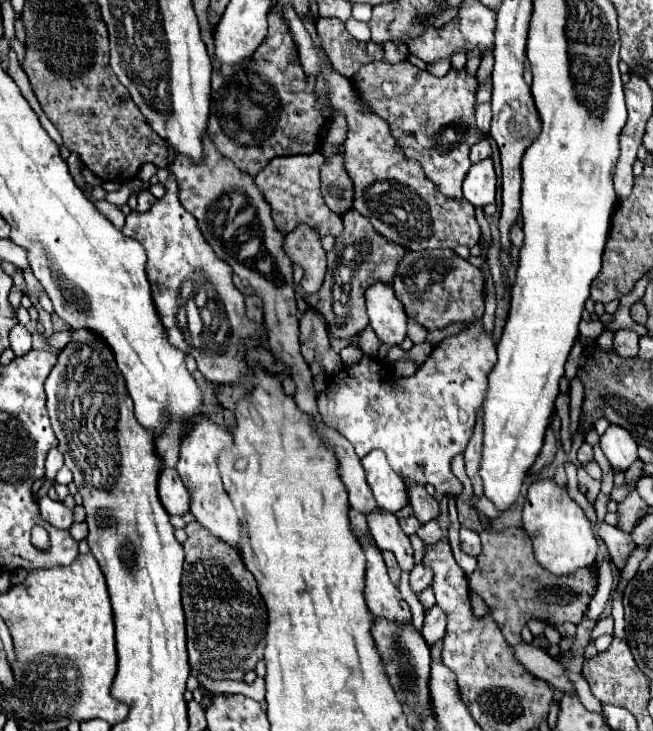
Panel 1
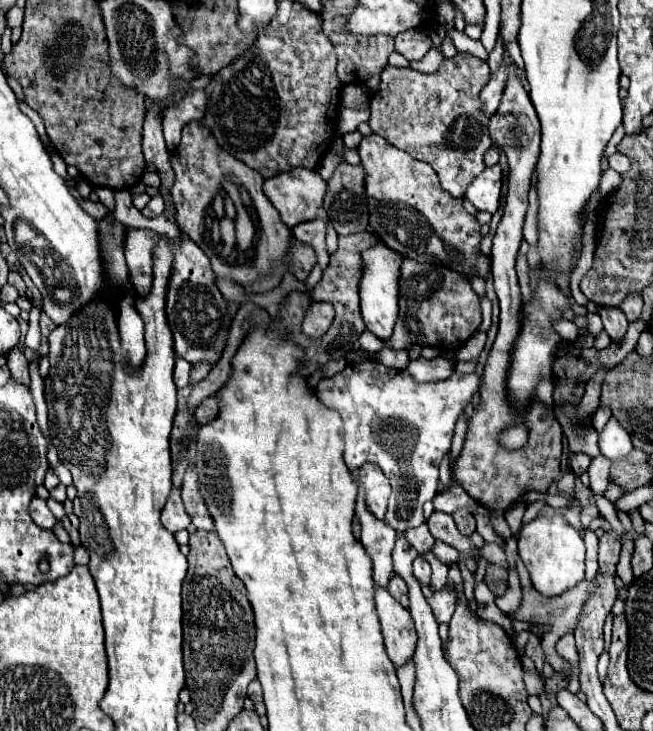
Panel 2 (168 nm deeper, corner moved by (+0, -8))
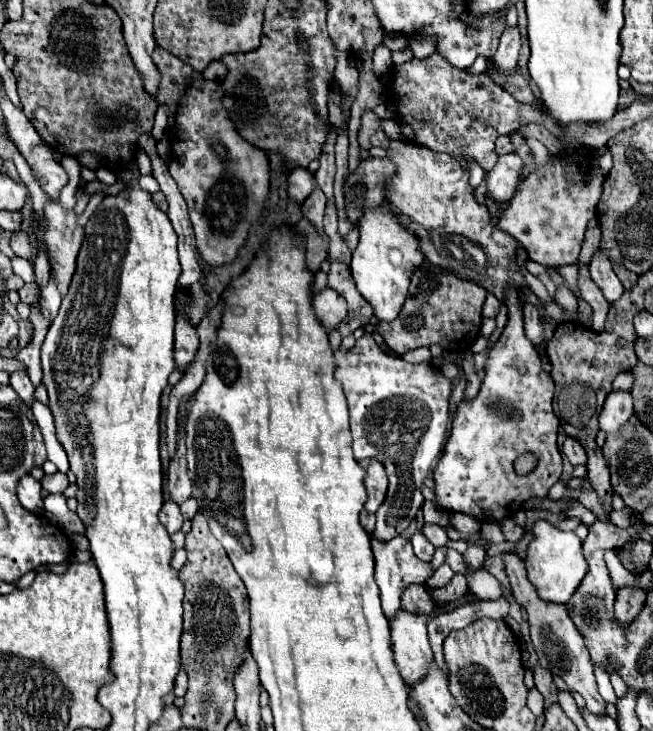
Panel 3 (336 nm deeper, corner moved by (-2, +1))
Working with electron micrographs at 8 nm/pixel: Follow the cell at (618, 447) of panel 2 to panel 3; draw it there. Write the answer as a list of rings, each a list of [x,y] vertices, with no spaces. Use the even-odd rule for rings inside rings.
[[[611,390],[599,414],[599,428],[607,434],[617,434],[633,414],[633,400],[627,390]]]

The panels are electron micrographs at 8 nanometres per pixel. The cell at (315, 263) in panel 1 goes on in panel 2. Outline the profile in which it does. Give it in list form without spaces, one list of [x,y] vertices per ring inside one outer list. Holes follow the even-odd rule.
[[[321,219],[315,221],[307,221],[307,223],[299,223],[293,227],[293,237],[301,243],[307,243],[315,249],[317,255],[317,265],[321,269],[327,267],[329,263],[329,253],[325,249],[325,223]]]

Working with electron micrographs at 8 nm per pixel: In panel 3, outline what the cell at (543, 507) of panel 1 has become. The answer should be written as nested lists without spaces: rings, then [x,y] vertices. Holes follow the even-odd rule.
[[[539,520],[533,526],[533,532],[535,538],[529,544],[525,556],[527,578],[531,580],[539,596],[543,596],[543,600],[553,604],[565,604],[587,572],[587,562],[581,552],[581,540],[575,536],[575,532],[561,532],[545,520]]]

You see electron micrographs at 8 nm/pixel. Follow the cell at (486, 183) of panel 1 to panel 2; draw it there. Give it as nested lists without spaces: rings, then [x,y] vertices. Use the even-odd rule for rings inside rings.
[[[485,167],[465,191],[465,199],[471,201],[479,211],[495,213],[501,199],[501,167]]]

